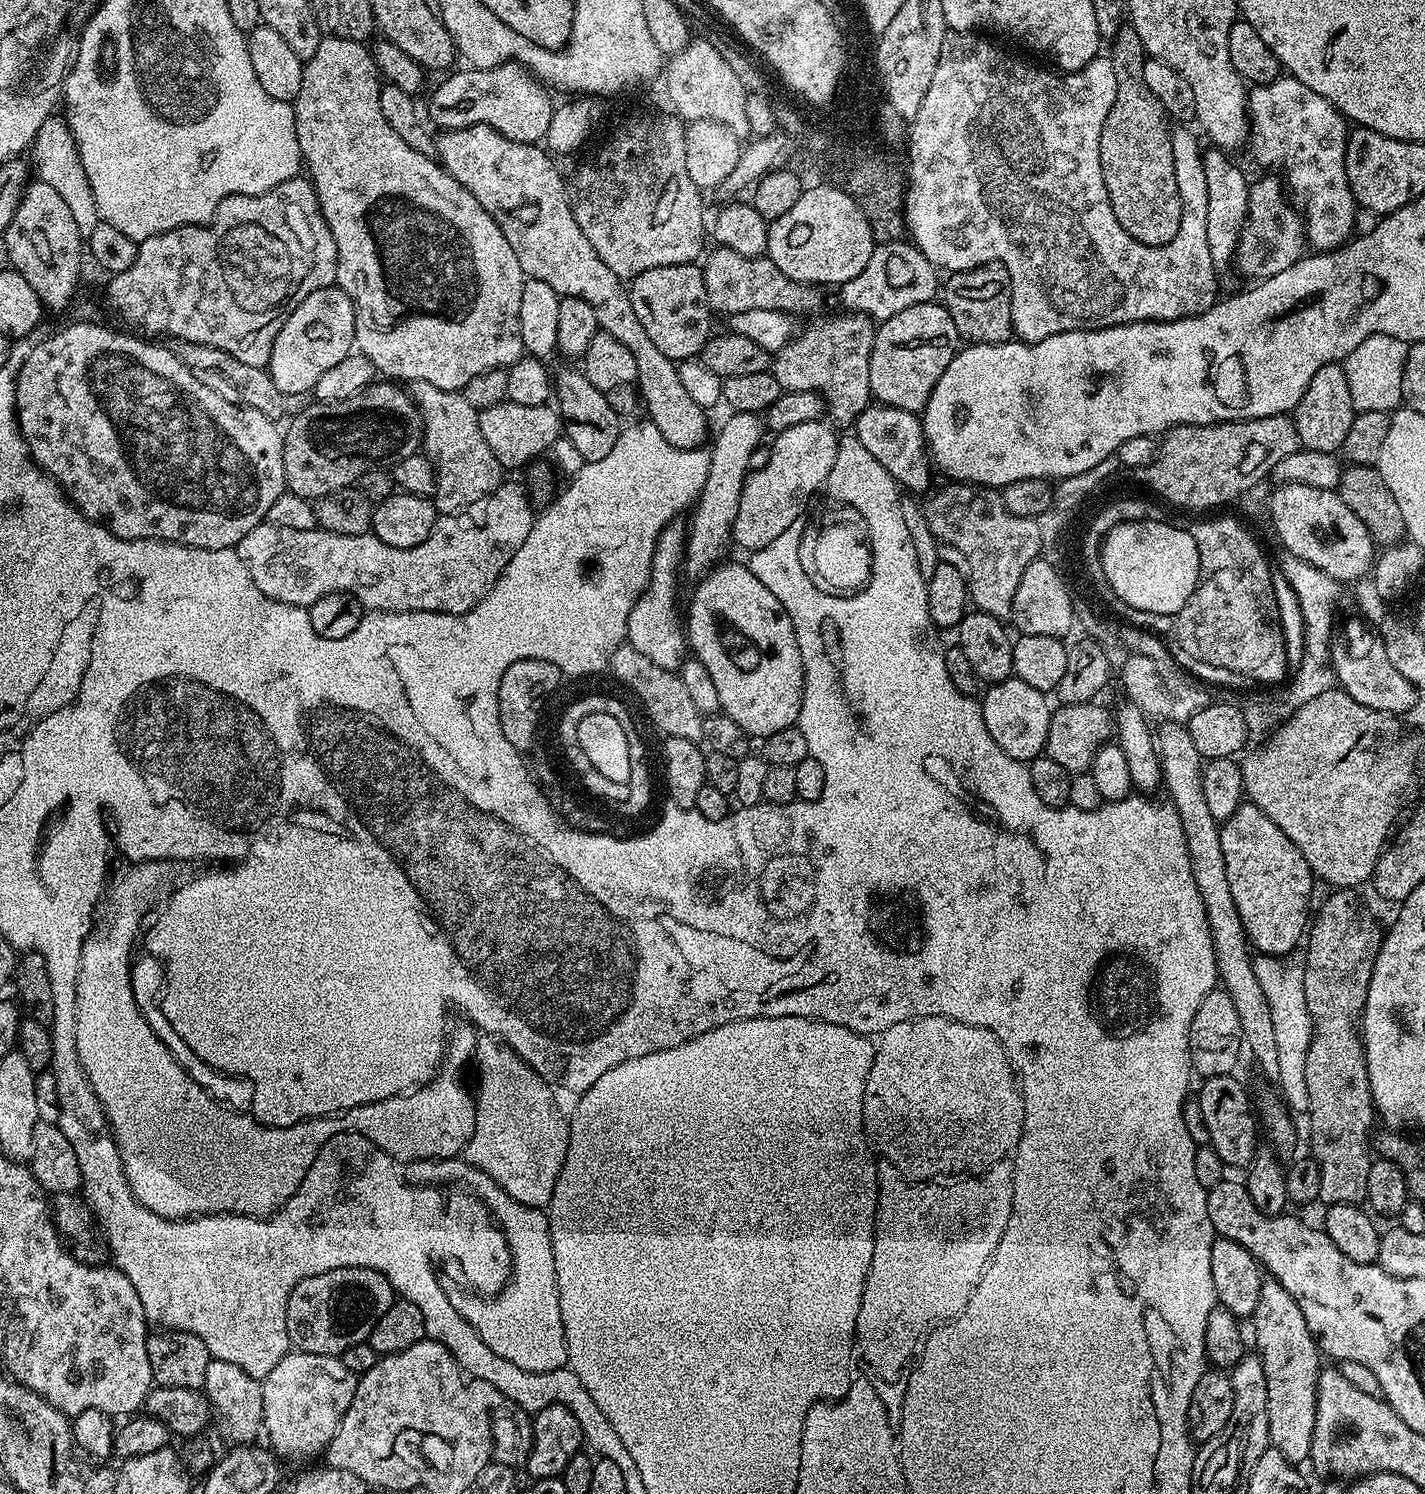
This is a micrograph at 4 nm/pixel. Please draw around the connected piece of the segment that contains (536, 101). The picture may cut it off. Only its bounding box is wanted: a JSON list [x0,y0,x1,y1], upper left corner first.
[427,62,554,144]

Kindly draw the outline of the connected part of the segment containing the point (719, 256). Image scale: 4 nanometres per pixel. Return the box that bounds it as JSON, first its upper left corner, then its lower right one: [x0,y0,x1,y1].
[702,246,817,314]

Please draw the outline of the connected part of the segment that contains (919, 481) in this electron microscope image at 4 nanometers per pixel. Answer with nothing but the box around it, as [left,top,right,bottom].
[854,402,934,494]

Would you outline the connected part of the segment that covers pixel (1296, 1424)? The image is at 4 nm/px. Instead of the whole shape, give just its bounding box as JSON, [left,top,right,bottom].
[1250,1279,1322,1466]

